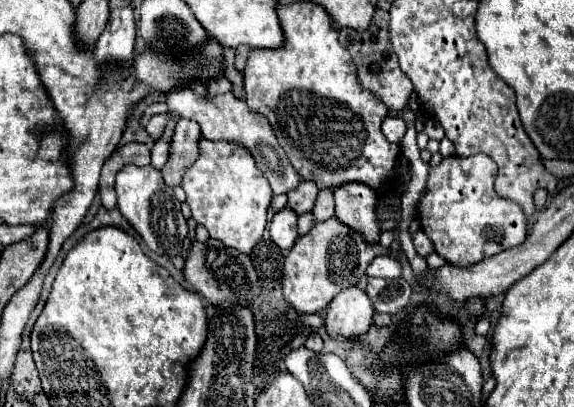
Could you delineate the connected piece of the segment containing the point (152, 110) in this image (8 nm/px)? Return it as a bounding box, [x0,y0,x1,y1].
[140,102,170,126]

